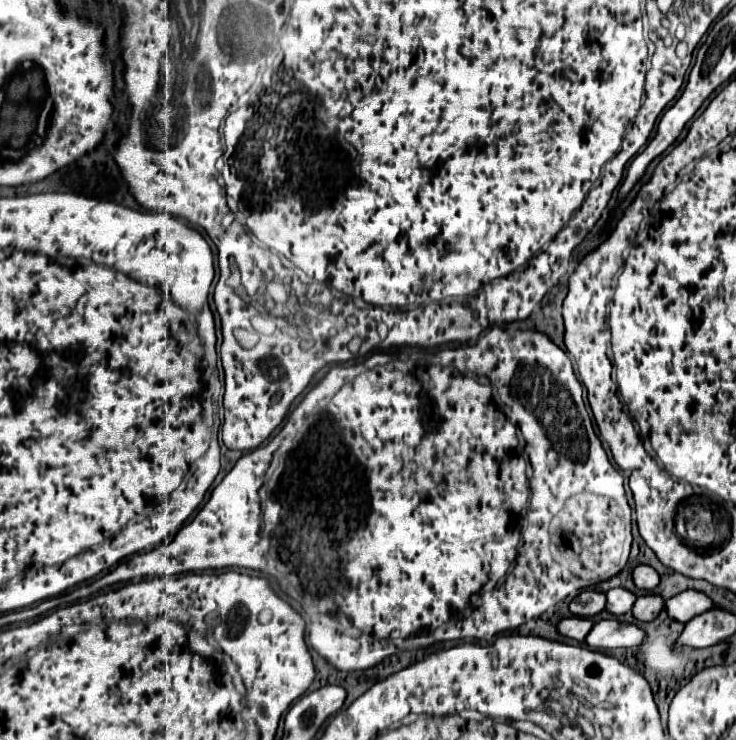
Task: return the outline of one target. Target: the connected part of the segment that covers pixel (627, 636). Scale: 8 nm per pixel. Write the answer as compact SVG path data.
M600 621L586 635L586 645L590 649L618 649L618 647L636 647L644 639L644 631L636 625L622 621Z

